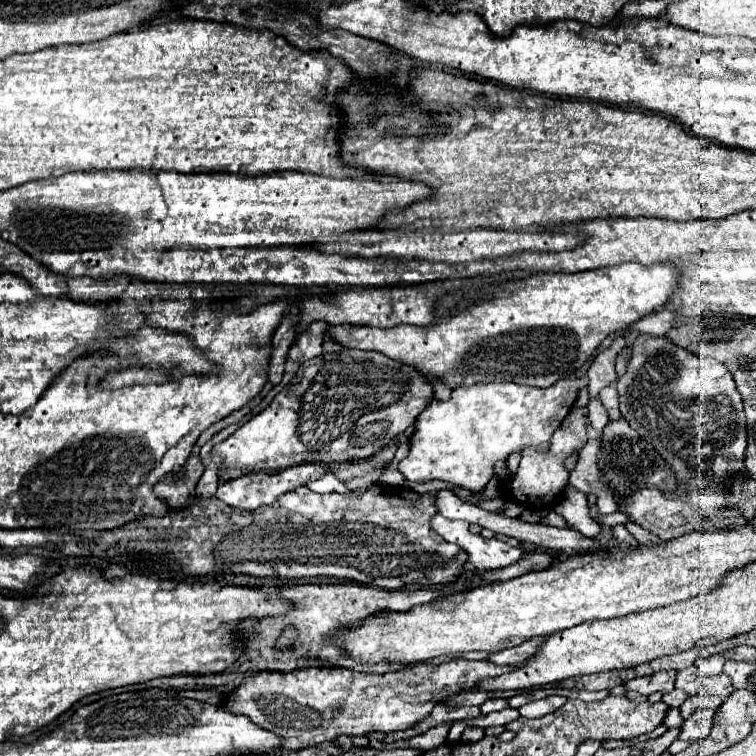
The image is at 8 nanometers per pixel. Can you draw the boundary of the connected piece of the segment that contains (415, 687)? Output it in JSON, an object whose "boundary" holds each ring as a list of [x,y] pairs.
{"boundary":[[[455,659],[441,665],[421,663],[413,667],[405,667],[403,671],[391,671],[391,673],[357,673],[345,667],[299,667],[291,673],[277,673],[277,671],[259,671],[253,677],[247,677],[235,691],[231,691],[227,697],[223,697],[221,707],[227,711],[233,711],[235,715],[249,717],[255,725],[273,731],[283,739],[281,749],[299,751],[305,747],[319,745],[323,741],[331,741],[339,735],[367,735],[371,731],[403,731],[433,711],[433,707],[439,701],[449,699],[451,695],[457,695],[461,691],[473,689],[477,683],[499,677],[503,673],[515,671],[521,667],[515,665],[495,665],[491,661],[467,661],[467,659]]]}

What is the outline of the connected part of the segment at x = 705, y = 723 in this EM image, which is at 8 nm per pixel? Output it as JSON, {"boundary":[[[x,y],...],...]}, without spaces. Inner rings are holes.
{"boundary":[[[697,709],[693,713],[693,717],[689,717],[681,725],[679,739],[689,741],[689,743],[695,743],[695,741],[707,737],[709,731],[711,731],[711,727],[713,727],[713,715],[715,715],[713,709]]]}

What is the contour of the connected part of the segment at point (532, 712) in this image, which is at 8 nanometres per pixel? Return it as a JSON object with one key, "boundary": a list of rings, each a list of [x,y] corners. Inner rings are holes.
{"boundary":[[[553,695],[553,697],[545,697],[545,699],[539,699],[539,701],[531,701],[523,707],[519,707],[519,713],[523,717],[543,717],[547,713],[553,713],[557,711],[567,699],[565,697],[559,697],[559,695]]]}

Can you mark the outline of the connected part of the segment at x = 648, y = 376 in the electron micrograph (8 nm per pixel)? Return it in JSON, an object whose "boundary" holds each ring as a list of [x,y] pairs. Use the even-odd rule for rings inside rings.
{"boundary":[[[639,335],[633,345],[633,355],[627,365],[627,373],[619,377],[617,391],[619,391],[619,409],[621,415],[629,421],[635,431],[641,431],[645,439],[657,447],[663,459],[685,459],[683,467],[679,467],[679,485],[681,497],[667,499],[661,491],[635,491],[631,497],[619,499],[621,511],[627,513],[637,525],[643,529],[659,535],[661,539],[677,539],[687,531],[717,531],[717,529],[739,529],[747,521],[739,515],[739,511],[731,509],[727,503],[731,495],[723,491],[723,483],[729,479],[731,473],[737,473],[743,467],[745,447],[747,447],[747,429],[745,429],[745,413],[743,401],[735,387],[733,377],[717,359],[703,359],[697,357],[663,337],[653,335]],[[705,479],[711,479],[711,487],[703,485]]]}

